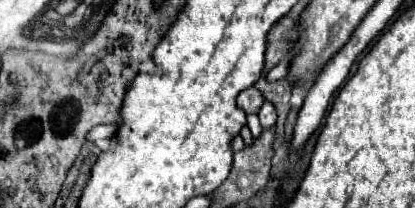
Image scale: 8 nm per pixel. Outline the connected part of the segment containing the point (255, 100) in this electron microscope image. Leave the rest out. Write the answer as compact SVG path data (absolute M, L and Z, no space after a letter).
M250 87L250 89L244 89L244 91L238 95L236 103L238 103L238 107L244 109L246 113L258 113L260 107L262 107L262 103L264 103L264 97L262 97L262 93L260 93L256 87Z

